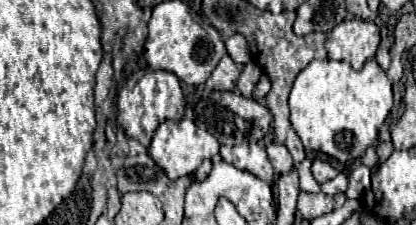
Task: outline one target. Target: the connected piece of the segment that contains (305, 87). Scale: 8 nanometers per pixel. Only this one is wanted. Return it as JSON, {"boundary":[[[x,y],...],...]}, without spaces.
{"boundary":[[[375,58],[367,60],[361,70],[353,70],[339,60],[311,60],[295,78],[289,110],[291,124],[307,150],[325,152],[339,162],[363,156],[375,144],[379,128],[393,108],[393,90],[387,72]]]}

